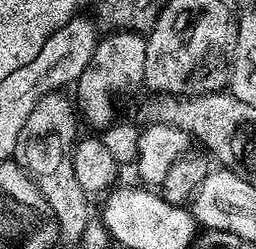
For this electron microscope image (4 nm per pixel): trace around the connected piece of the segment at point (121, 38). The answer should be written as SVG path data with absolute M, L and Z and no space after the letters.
M109 31L96 43L94 58L90 58L90 66L82 70L80 79L74 85L74 104L79 115L96 130L103 130L117 119L116 87L123 82L124 76L143 77L146 66L146 39L141 33L134 31Z

